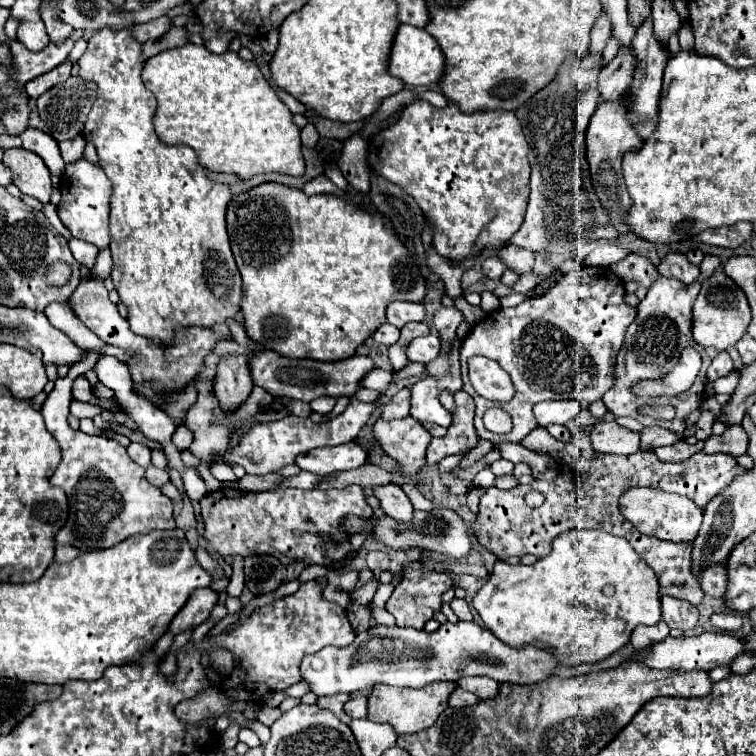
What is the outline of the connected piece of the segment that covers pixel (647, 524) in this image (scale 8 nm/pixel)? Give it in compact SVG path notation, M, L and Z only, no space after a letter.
M631 487L627 489L621 499L619 499L619 509L621 515L635 525L635 529L639 529L645 535L653 535L657 539L667 539L667 541L693 541L699 527L701 527L701 519L703 513L701 509L697 509L693 505L691 499L683 497L683 495L673 495L673 493L665 493L653 487Z

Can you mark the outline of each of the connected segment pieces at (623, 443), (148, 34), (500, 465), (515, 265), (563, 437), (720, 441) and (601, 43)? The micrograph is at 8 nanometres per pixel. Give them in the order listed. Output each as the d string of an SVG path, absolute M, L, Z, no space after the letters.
M599 421L591 433L593 449L599 453L613 455L631 455L639 451L639 433L621 427L619 423Z
M165 15L165 17L159 17L159 19L147 21L147 23L143 23L143 25L137 25L133 35L135 35L135 39L137 39L139 43L145 43L145 41L159 39L159 37L165 35L169 29L171 29L171 19Z
M499 459L495 463L491 463L491 471L499 477L499 475L513 475L513 463L511 461L505 461L505 459Z
M507 243L499 253L497 257L501 257L501 261L509 267L509 269L515 269L517 273L527 273L531 271L533 267L533 261L535 261L535 255L527 249L521 249L521 247L515 247L513 243Z
M549 425L547 431L549 431L557 441L563 441L563 443L571 441L571 433L569 433L569 429L567 429L565 425Z
M729 425L721 437L709 437L705 441L705 453L727 453L731 457L741 457L747 453L749 437L741 425Z
M603 15L599 21L597 21L597 25L593 27L593 31L591 31L591 47L589 47L589 51L591 53L601 53L603 51L603 47L605 47L605 43L609 41L609 21L607 21L607 17Z

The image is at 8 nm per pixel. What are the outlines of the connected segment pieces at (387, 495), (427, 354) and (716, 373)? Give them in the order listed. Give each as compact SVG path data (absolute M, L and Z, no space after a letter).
M389 483L389 485L375 487L373 493L375 493L375 497L379 499L381 507L385 509L385 513L389 517L393 517L397 523L411 525L413 505L411 505L409 497L403 493L403 489L397 483Z
M429 333L425 337L419 337L419 339L413 339L407 347L407 357L409 361L423 361L423 363L429 363L433 361L437 355L439 355L439 349L441 349L441 341L437 335Z
M723 351L723 353L719 353L719 355L713 359L713 363L711 363L709 371L707 371L707 379L709 379L709 381L715 381L715 379L727 375L731 369L733 369L733 361L731 361L731 357Z

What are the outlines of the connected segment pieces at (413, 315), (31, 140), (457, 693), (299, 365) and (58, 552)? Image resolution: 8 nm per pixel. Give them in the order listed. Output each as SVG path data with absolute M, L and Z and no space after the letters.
M391 301L387 307L387 323L395 327L403 327L409 321L423 321L425 319L425 307L423 303L413 301Z
M27 129L19 137L21 137L25 149L35 151L45 161L45 165L49 167L49 171L51 171L53 177L61 177L61 173L65 169L65 161L61 159L57 141L51 135L43 133L39 129Z
M457 687L451 697L449 697L449 705L451 707L473 707L475 703L479 703L481 699L477 699L475 695L471 695L469 691L463 691L461 687Z
M263 351L261 355L249 357L249 367L255 385L263 387L275 397L291 397L299 401L313 401L319 397L349 397L353 399L361 387L361 379L375 369L375 361L369 355L353 355L343 361L319 363L319 361L297 361L281 357L275 351Z
M57 545L55 547L55 561L59 561L59 563L73 561L77 555L79 555L79 551L75 547L71 547L71 545Z

